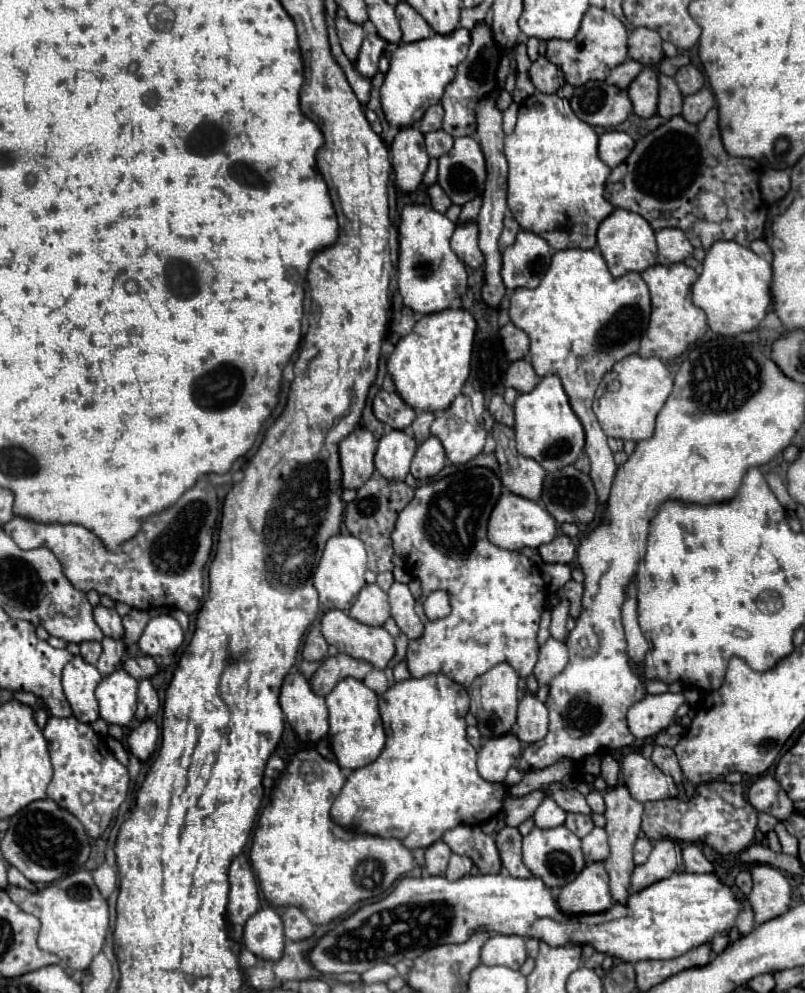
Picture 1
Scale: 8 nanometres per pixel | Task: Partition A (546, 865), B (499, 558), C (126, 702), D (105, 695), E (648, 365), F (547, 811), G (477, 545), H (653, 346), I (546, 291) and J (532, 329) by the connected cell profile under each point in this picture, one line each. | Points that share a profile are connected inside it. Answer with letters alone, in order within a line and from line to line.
A
B G
C D
E
F
H
I J

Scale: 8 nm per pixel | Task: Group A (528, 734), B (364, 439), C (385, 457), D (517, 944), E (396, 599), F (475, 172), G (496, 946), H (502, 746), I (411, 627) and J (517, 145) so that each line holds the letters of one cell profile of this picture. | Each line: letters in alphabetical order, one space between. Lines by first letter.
A
B
C
D G
E I
F
H
J

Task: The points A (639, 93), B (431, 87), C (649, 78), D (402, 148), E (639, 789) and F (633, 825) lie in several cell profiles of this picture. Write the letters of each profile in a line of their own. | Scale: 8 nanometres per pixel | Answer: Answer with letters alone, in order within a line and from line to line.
A C
B
D
E
F

